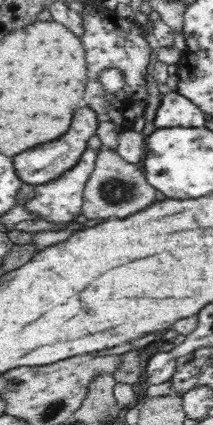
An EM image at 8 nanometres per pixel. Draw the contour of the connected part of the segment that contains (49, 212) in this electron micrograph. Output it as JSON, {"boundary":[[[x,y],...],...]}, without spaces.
{"boundary":[[[85,149],[80,161],[72,169],[65,171],[60,178],[54,179],[53,182],[36,186],[33,189],[33,196],[30,195],[23,206],[33,213],[39,213],[41,219],[53,222],[54,224],[68,224],[73,222],[81,213],[81,205],[83,204],[83,189],[88,181],[90,174],[94,171],[96,158],[99,149]]]}

